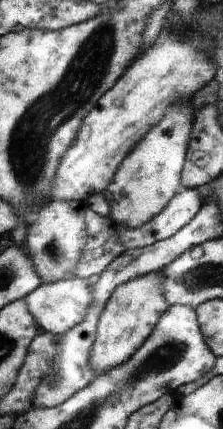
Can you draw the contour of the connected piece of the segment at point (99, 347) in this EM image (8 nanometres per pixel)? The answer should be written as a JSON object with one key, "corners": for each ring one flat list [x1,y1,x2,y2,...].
{"corners":[[160,272,134,278,118,286,98,318,96,339,89,359,93,372,98,376,130,360,153,335,161,316,168,308,169,304,161,288]]}

